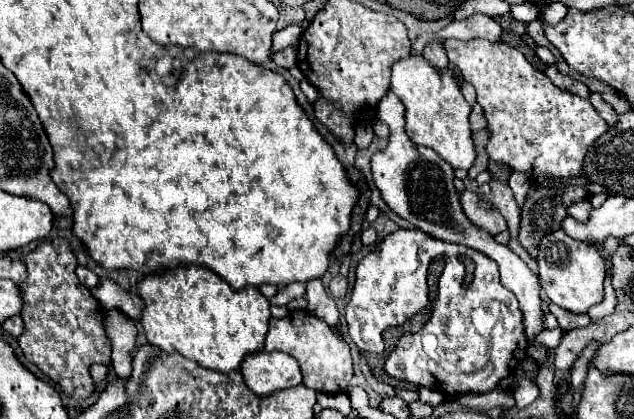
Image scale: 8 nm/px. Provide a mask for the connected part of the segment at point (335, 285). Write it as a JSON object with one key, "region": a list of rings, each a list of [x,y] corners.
{"region":[[[336,276],[330,282],[330,292],[332,292],[334,298],[344,298],[346,292],[348,292],[348,280],[344,276]]]}

